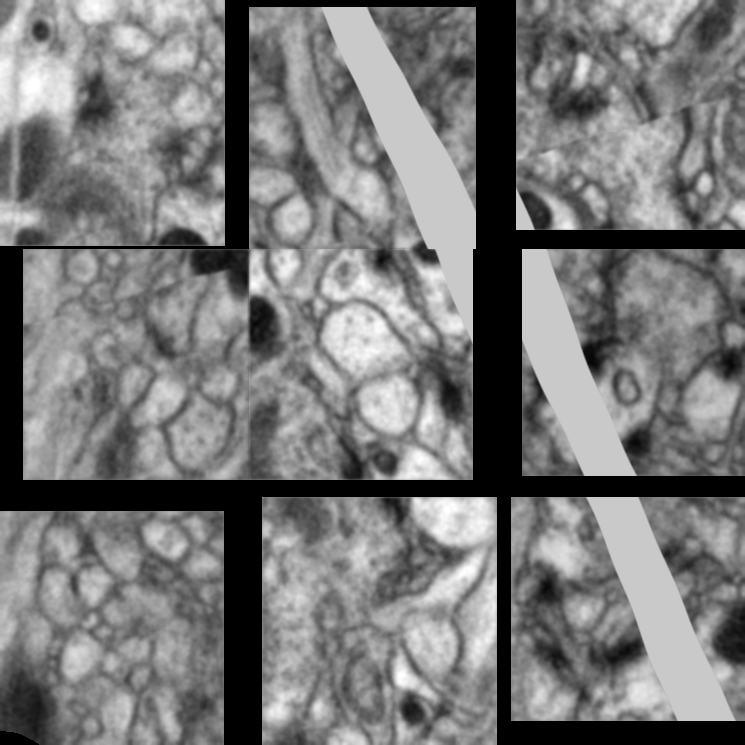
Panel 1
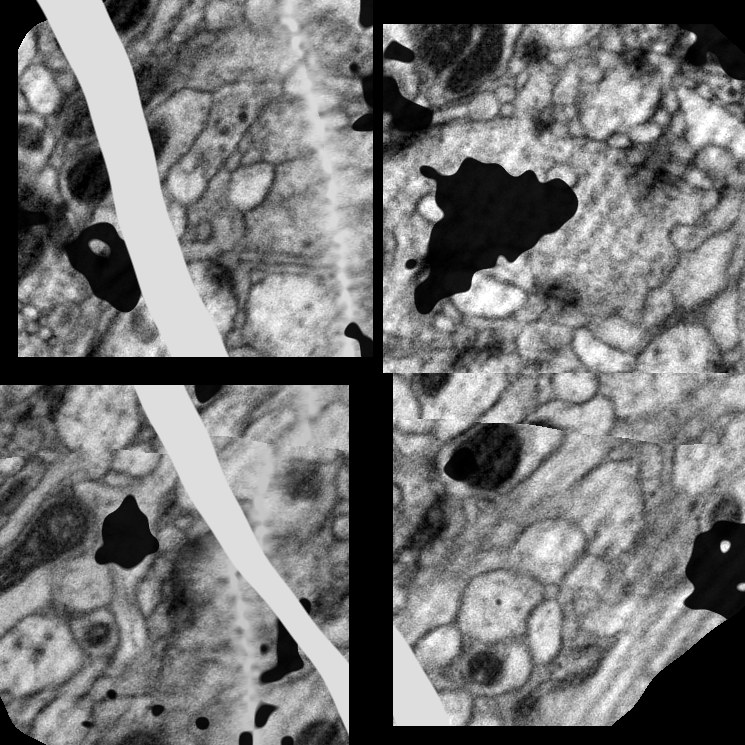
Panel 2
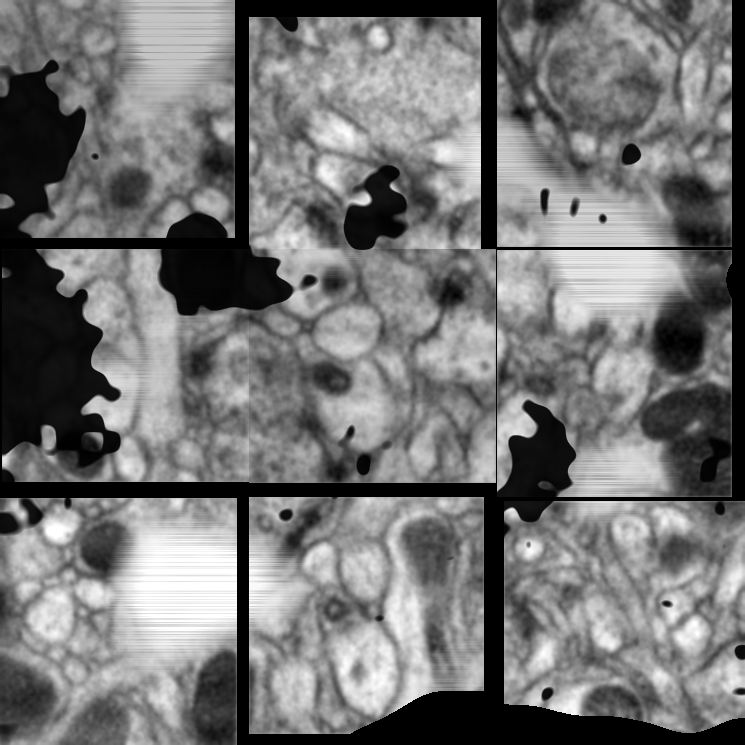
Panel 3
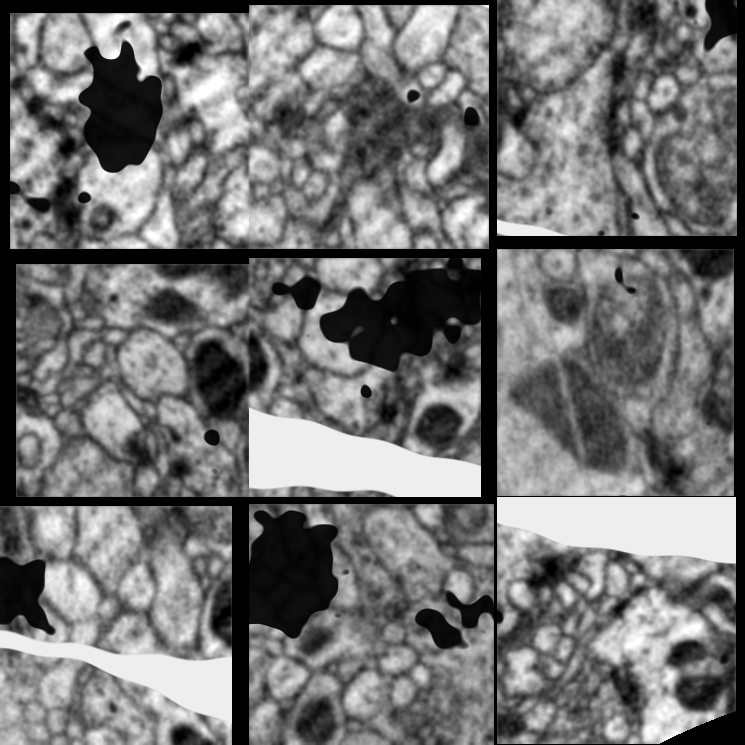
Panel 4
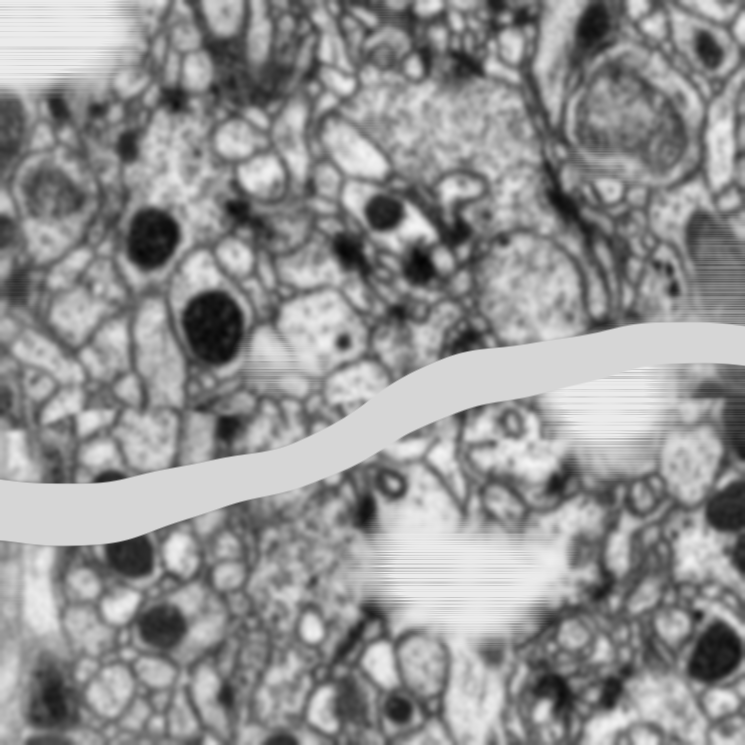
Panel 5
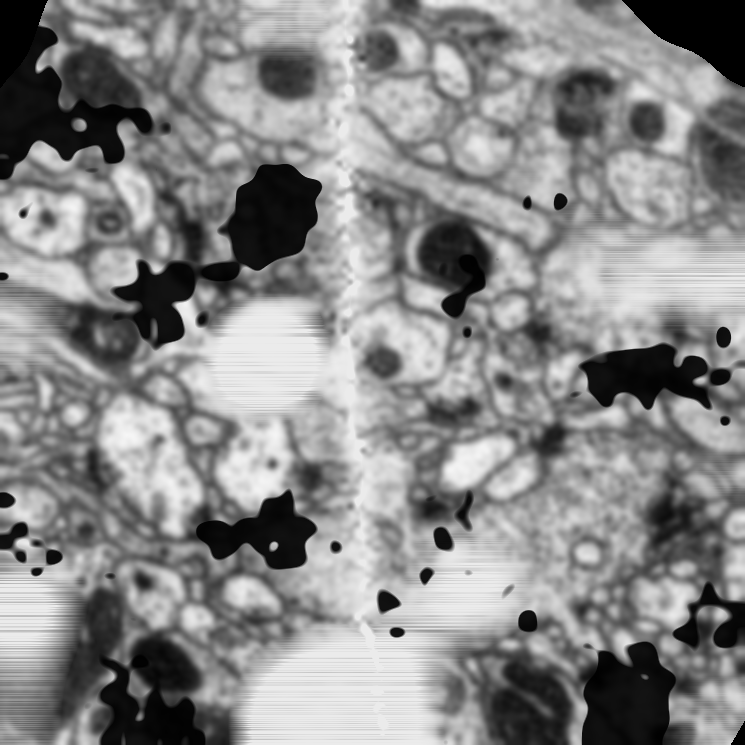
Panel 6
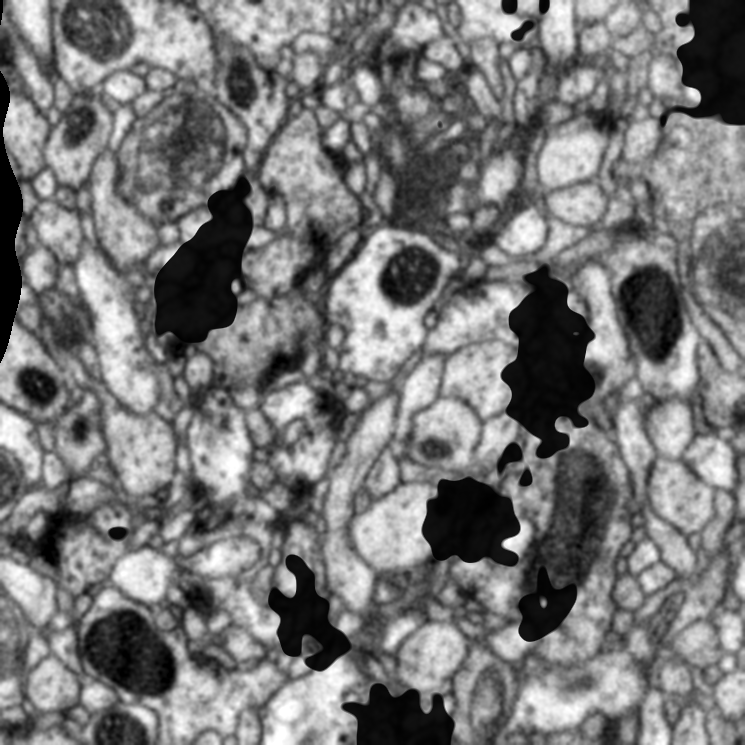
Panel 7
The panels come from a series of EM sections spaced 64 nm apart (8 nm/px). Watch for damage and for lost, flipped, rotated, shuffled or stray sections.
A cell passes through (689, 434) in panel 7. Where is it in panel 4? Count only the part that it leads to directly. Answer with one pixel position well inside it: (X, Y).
(139, 584)

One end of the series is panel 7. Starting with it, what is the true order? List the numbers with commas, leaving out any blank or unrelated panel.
7, 1, 4, 5, 3, 6, 2

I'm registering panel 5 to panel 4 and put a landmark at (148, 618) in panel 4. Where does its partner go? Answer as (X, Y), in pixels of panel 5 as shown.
(127, 357)

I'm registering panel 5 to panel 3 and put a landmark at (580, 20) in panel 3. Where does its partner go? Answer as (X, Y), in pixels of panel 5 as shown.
(610, 66)

